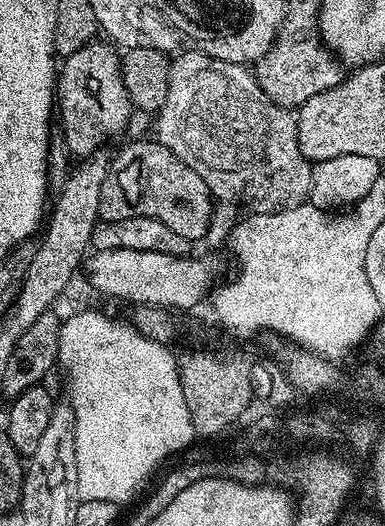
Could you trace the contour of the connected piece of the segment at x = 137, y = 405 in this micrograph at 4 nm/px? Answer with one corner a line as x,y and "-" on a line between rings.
85,309
82,313
73,313
67,316
61,322
59,331
59,355
57,360
60,368
69,372
69,397
68,404
73,406
75,415
75,459
77,460
77,495
81,501
106,501
115,503
118,507
124,506
124,501
129,501
145,485
145,480
157,469
160,461
168,459
172,453
177,453
180,449
188,447
192,441
195,441
193,424
191,423
191,411
187,407
187,399
183,395
181,386
181,370
179,368
178,358
173,357
169,350
170,346
163,341
147,339
128,320
116,321
113,317
108,317
105,313
100,313
97,309

